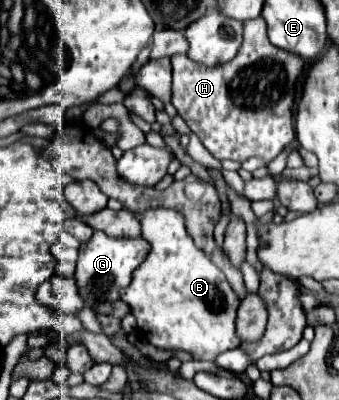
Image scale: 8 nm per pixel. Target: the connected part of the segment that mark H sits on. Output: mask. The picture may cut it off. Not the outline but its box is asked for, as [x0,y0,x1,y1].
[172,17,304,163]

